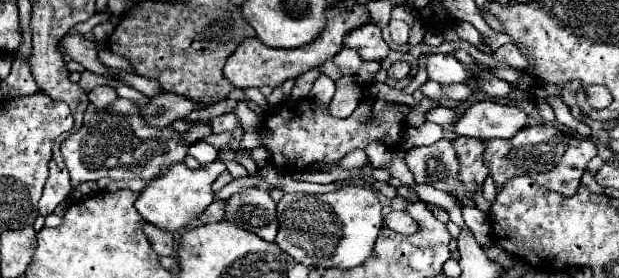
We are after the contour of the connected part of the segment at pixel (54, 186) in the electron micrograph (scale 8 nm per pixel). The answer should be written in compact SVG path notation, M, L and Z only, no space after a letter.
M66 135L58 137L54 141L54 149L52 149L52 159L50 159L50 177L44 185L44 193L42 193L42 199L40 199L40 215L48 217L50 213L54 213L56 205L62 203L70 193L72 193L72 185L70 185L70 175L68 175L68 169L64 165L64 159L60 155L60 143Z

